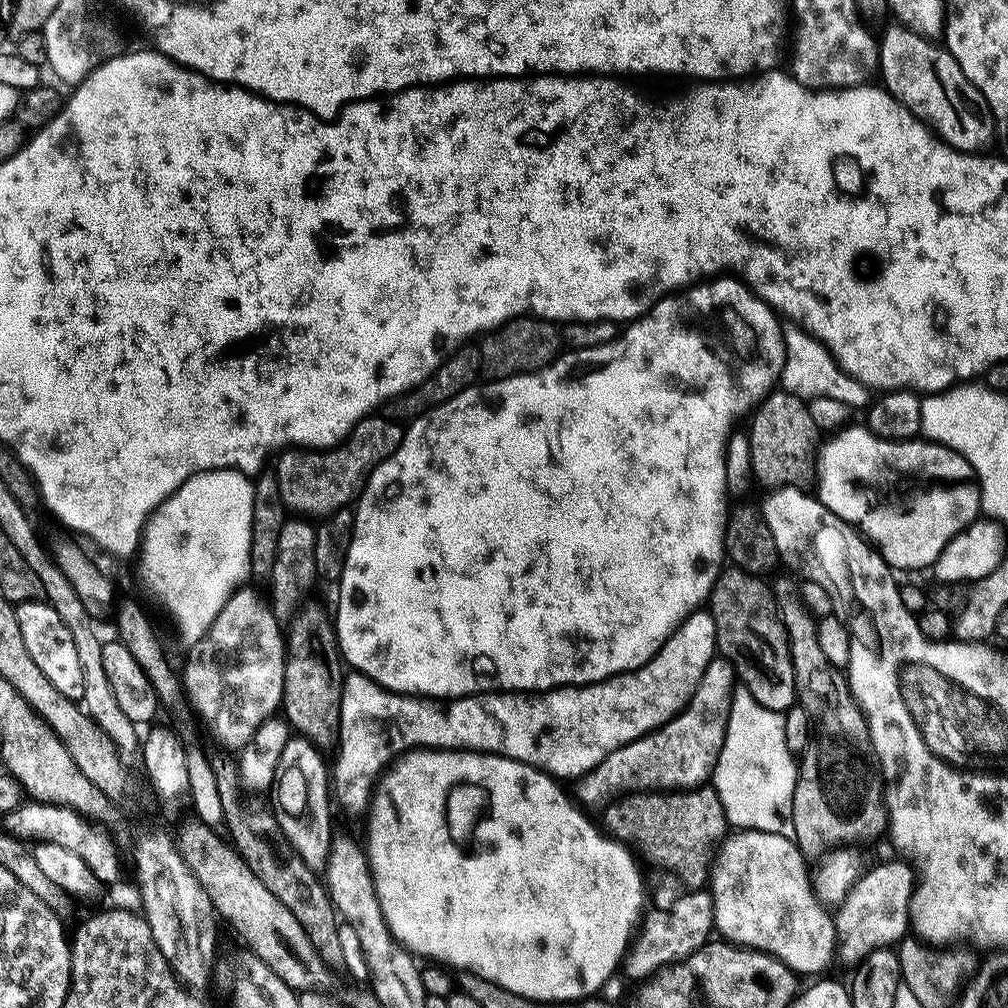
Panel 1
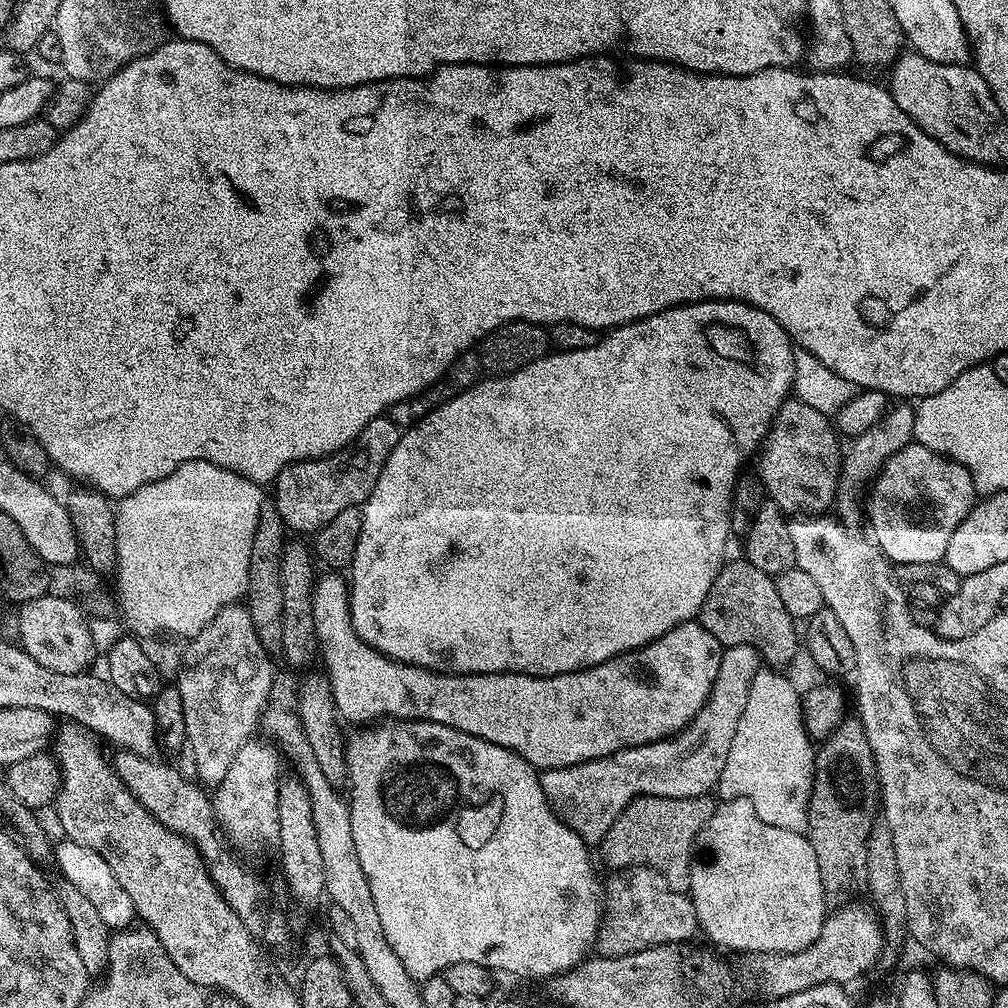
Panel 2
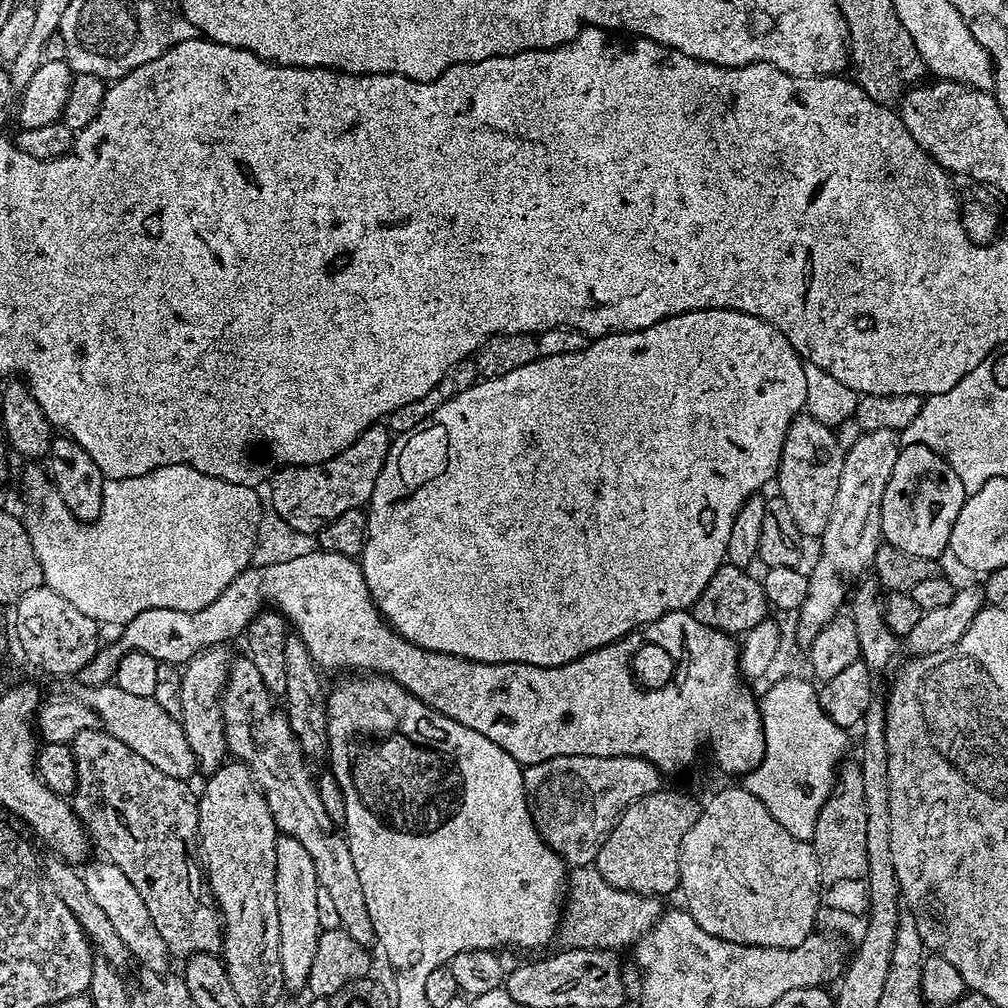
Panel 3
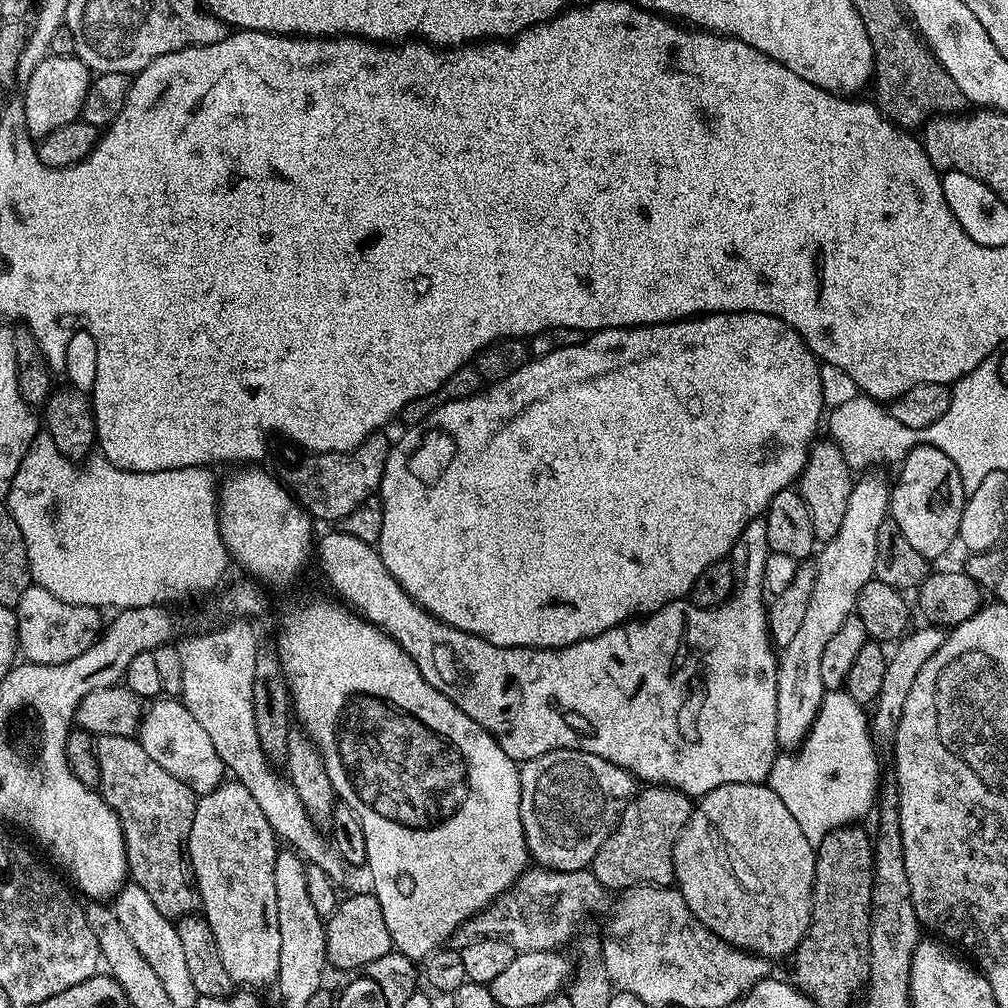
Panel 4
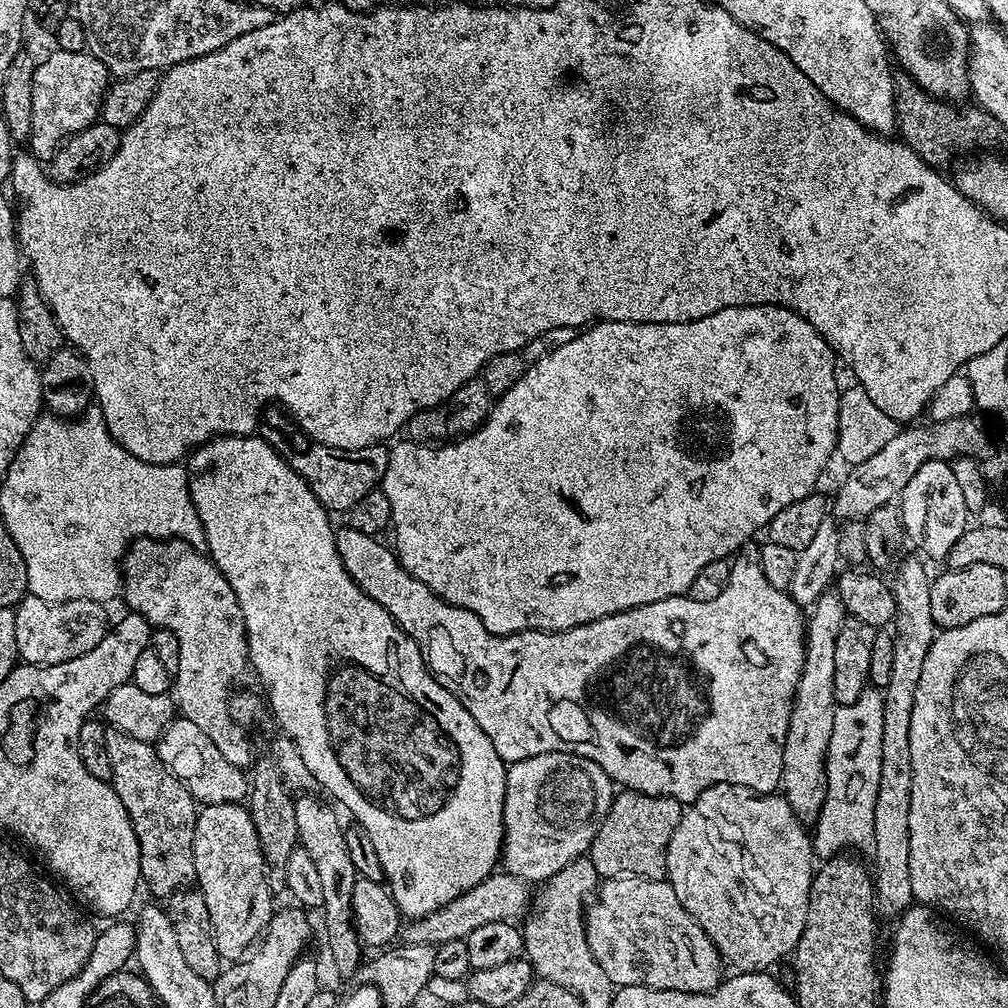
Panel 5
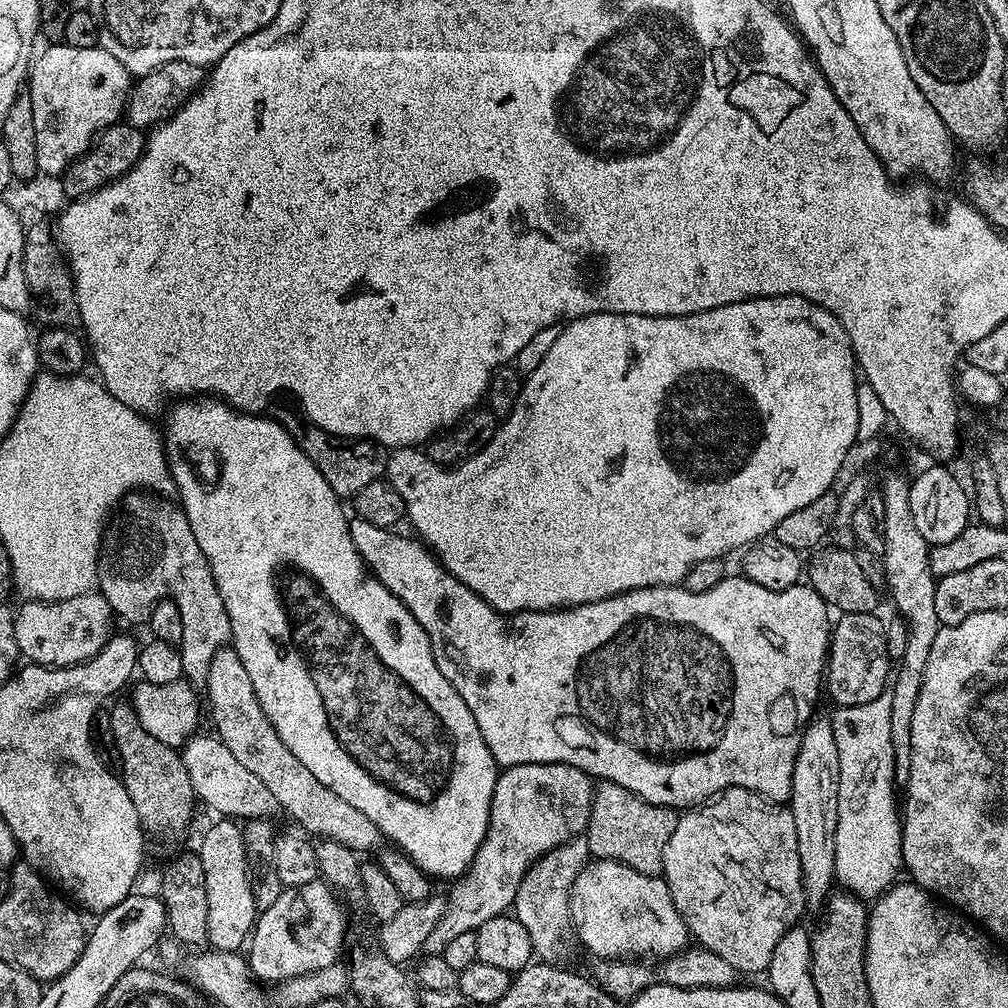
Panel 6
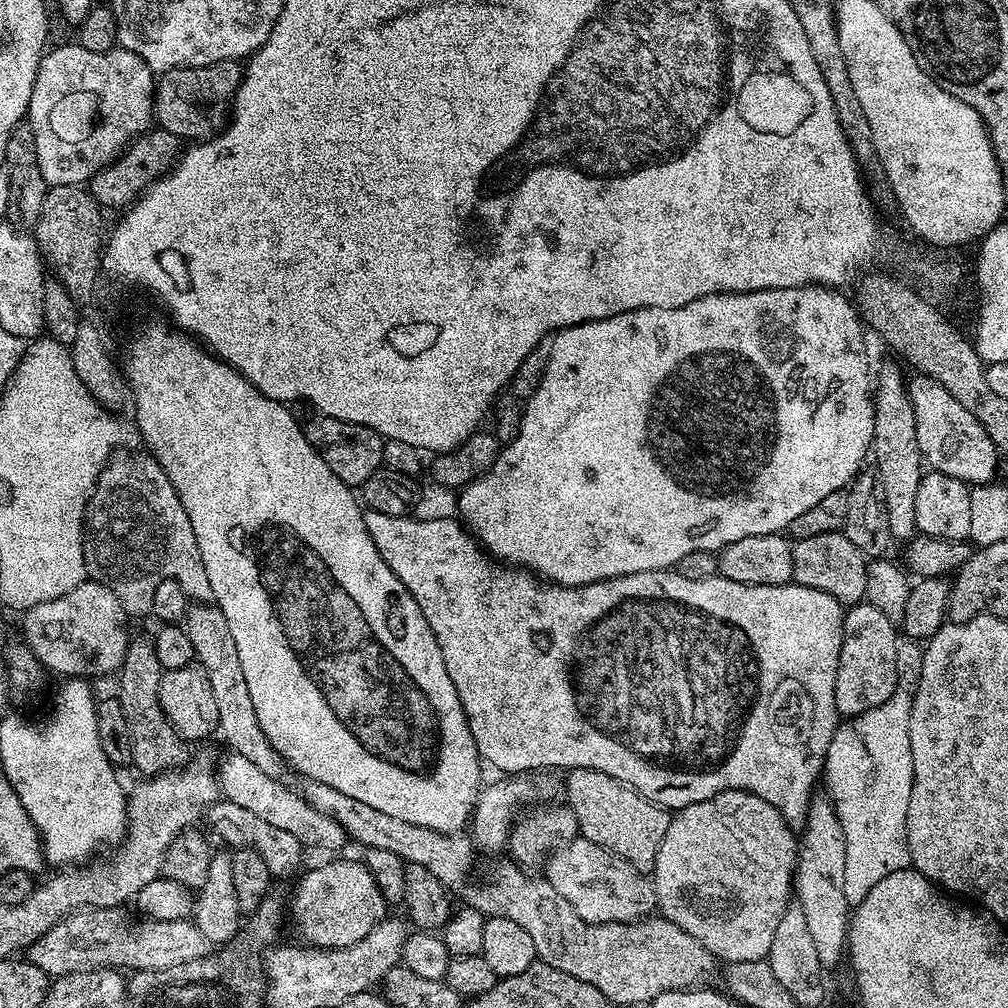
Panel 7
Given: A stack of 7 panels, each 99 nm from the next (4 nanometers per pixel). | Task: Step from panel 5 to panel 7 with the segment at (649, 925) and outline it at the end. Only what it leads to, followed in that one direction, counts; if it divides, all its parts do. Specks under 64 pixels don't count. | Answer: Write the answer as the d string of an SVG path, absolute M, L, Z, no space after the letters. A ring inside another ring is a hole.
M577 838L561 844L549 855L543 875L574 906L578 918L587 924L631 924L657 911L656 889L645 873L594 842Z

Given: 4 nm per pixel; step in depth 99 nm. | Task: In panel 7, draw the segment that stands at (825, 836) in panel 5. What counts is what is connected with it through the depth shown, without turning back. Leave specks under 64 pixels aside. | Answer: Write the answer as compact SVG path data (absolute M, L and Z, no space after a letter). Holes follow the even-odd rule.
M904 686L897 687L896 693L886 698L886 702L882 702L882 706L874 706L874 710L866 710L866 714L858 714L857 716L847 717L843 722L837 723L836 733L828 747L828 753L824 759L822 769L823 779L828 780L827 793L836 806L836 813L840 819L840 825L844 831L844 841L846 842L846 902L849 906L855 906L862 902L862 898L866 898L866 894L870 894L870 890L874 886L878 886L878 882L882 882L882 878L890 878L890 874L894 874L898 870L909 867L908 859L908 835L906 834L906 810L910 806L910 790L912 789L912 779L914 778L914 762L912 761L912 751L910 750L910 714L912 713L912 697L913 693L904 689Z

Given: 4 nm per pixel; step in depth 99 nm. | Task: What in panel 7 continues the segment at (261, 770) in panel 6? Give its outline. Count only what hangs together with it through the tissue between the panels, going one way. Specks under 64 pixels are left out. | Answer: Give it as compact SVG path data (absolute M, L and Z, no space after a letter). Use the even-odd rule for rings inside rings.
M212 602L193 603L182 624L196 651L196 660L210 678L210 690L214 690L214 702L218 705L218 736L229 744L232 752L254 762L262 774L270 774L270 778L275 780L281 779L286 772L285 762L274 746L270 746L266 734L262 734L262 726L258 726L258 714L254 714L254 702L250 698L250 690L246 690L246 677L242 675L242 662L238 659L234 637L222 610ZM304 780L299 785L301 796L322 814L334 818L344 827L345 837L354 839L364 848L390 850L390 854L398 854L405 865L417 864L426 866L438 882L442 882L449 893L457 894L464 888L468 880L468 859L474 853L474 844L467 835L435 832L422 826L414 826L410 822L402 822L400 818L390 818L390 814L382 814L382 810L374 810L374 806L366 806L366 802L358 802L358 798L350 798L346 794L338 794L334 786L326 786L322 782Z

